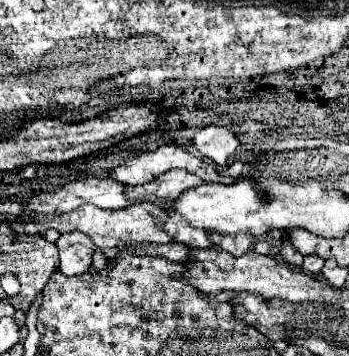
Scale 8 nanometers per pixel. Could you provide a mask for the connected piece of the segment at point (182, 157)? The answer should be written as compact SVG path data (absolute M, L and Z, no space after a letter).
M174 144L160 146L154 152L142 152L142 154L130 156L122 164L114 166L108 172L108 176L126 186L138 186L138 184L146 184L146 182L158 178L166 170L174 170L174 168L184 168L184 170L196 174L198 178L202 178L204 182L222 182L222 184L236 182L234 178L220 176L212 168L212 164L196 158L182 146L174 146Z

